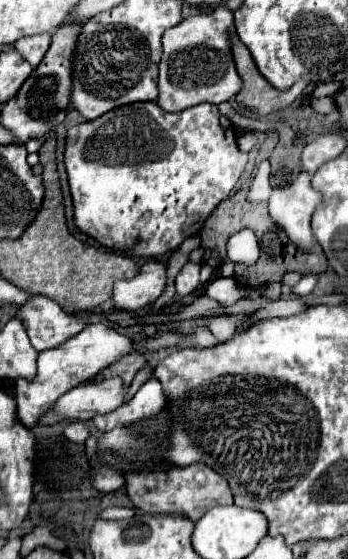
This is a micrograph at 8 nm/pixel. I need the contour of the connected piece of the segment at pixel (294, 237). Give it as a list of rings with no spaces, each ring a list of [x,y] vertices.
[[[301,171],[293,185],[275,189],[268,201],[268,210],[275,223],[279,223],[293,243],[311,247],[311,215],[321,203],[321,193],[311,187],[311,175]]]

